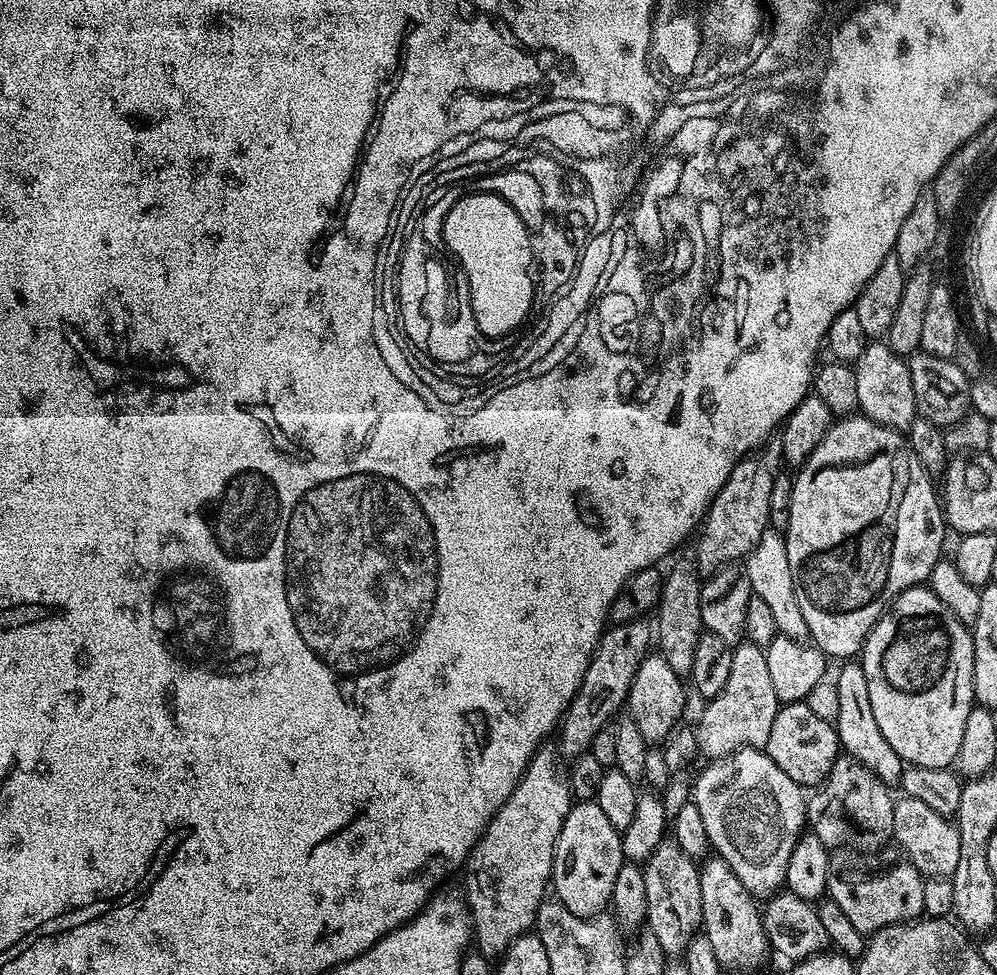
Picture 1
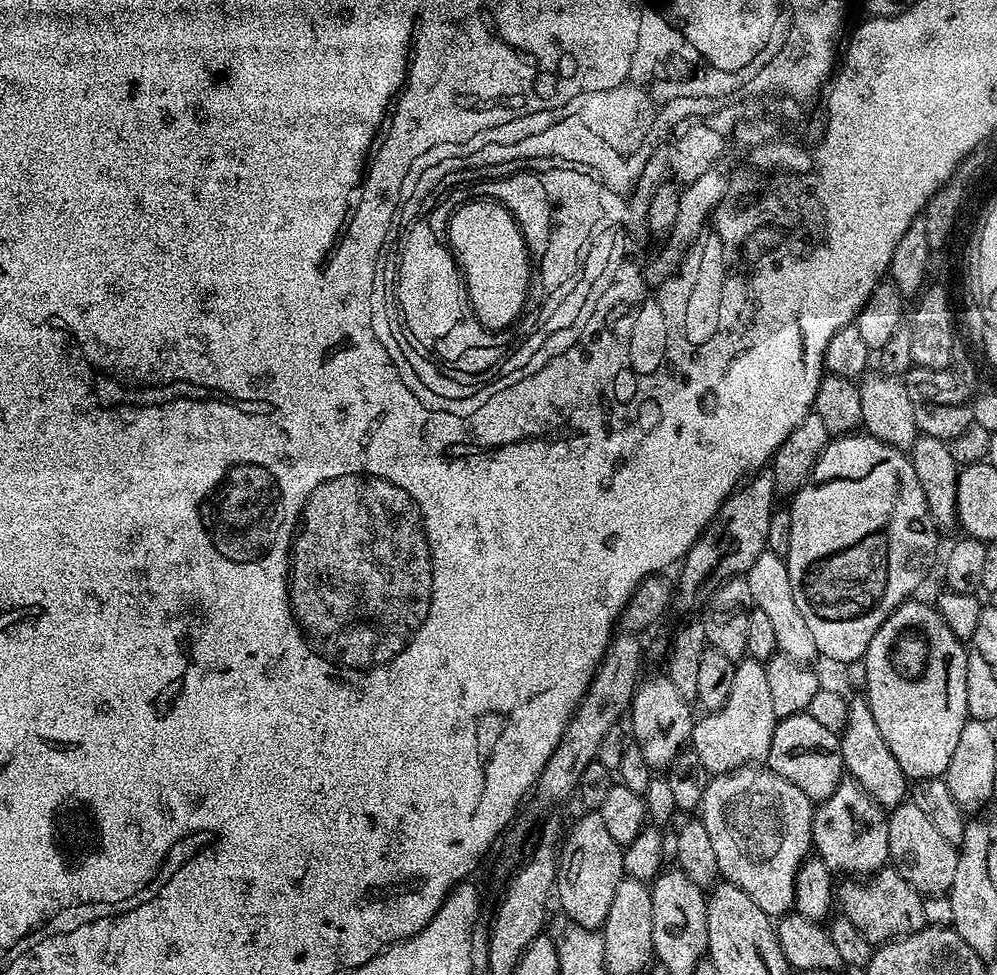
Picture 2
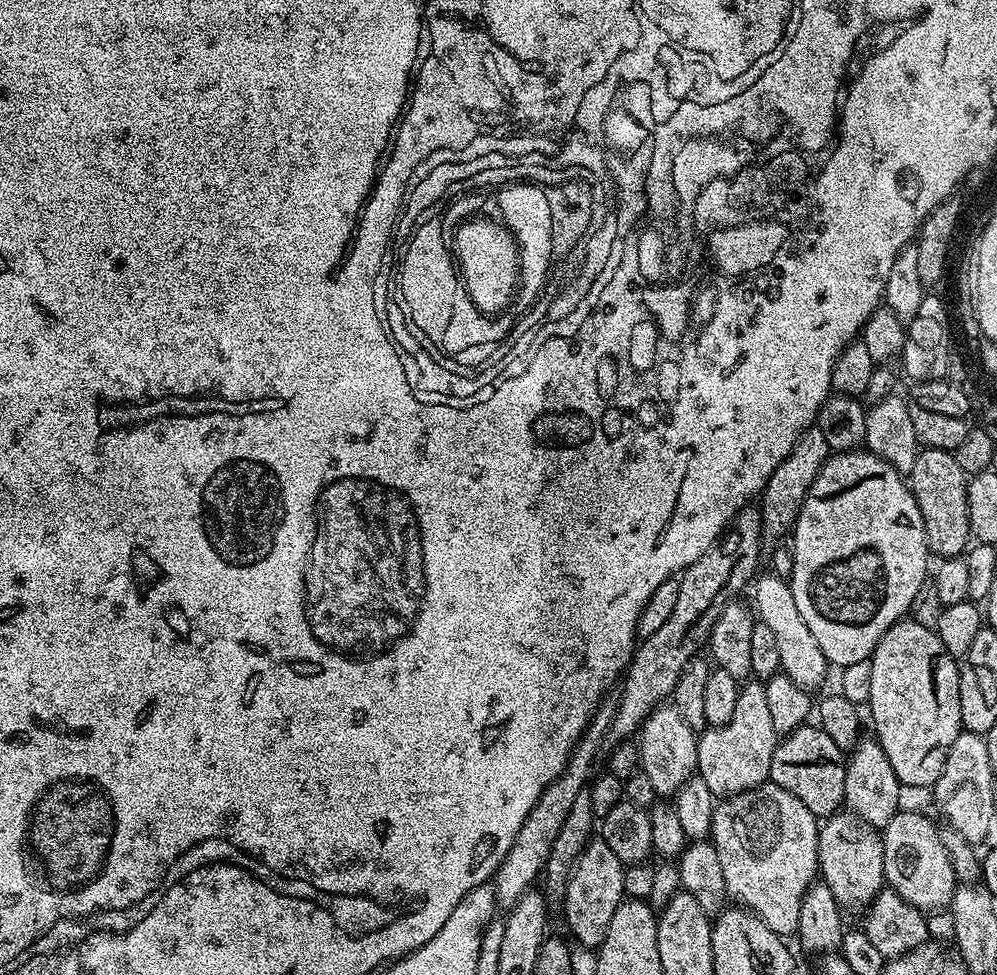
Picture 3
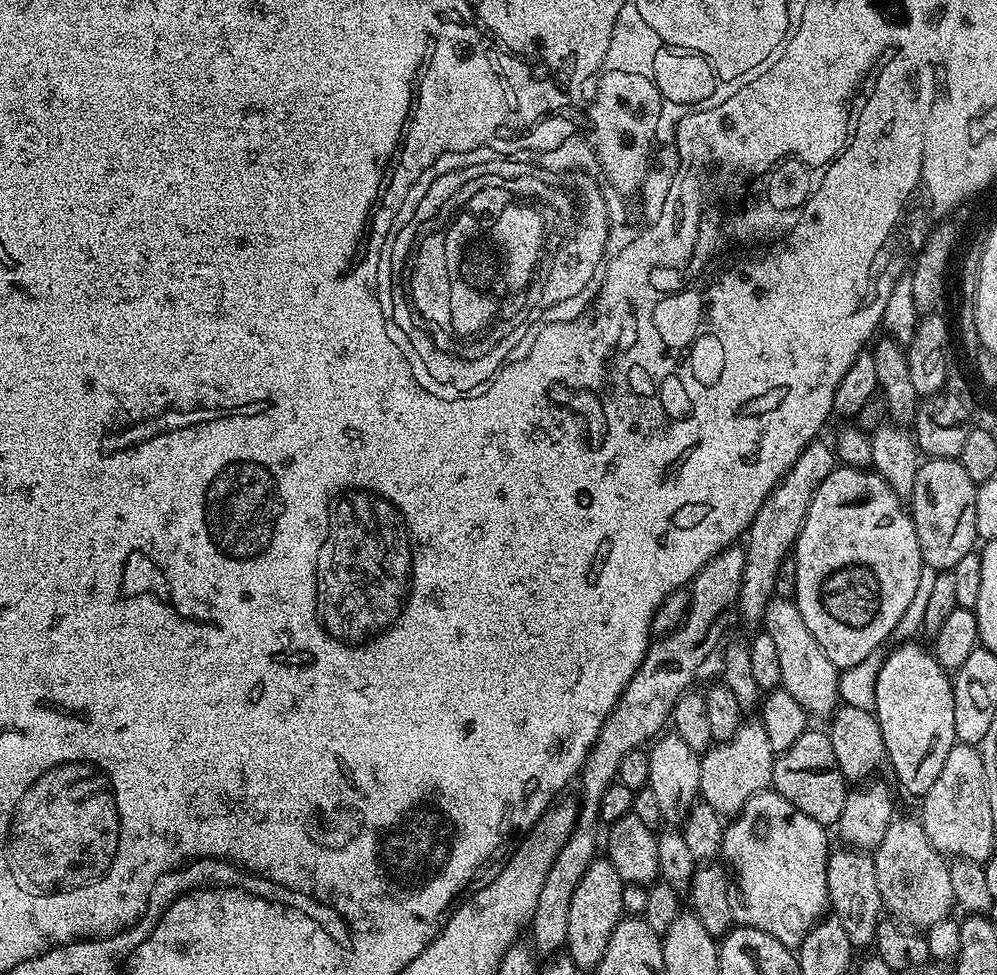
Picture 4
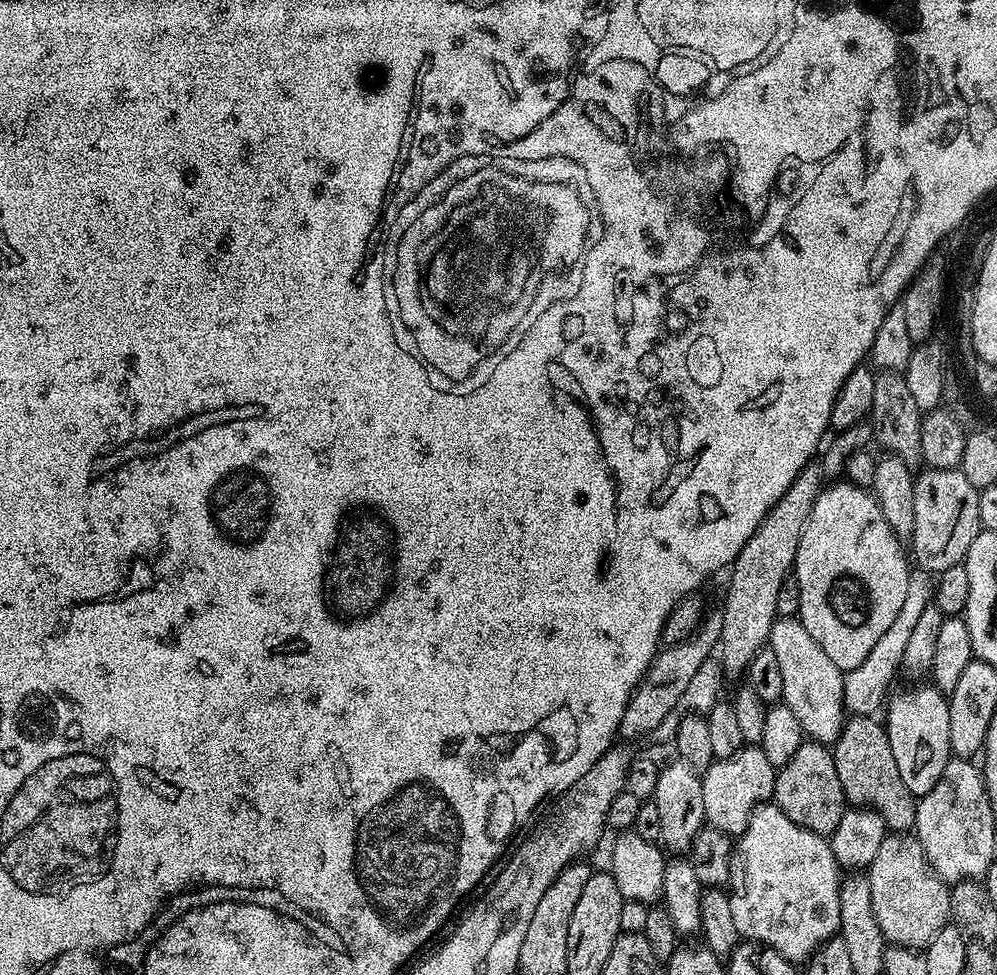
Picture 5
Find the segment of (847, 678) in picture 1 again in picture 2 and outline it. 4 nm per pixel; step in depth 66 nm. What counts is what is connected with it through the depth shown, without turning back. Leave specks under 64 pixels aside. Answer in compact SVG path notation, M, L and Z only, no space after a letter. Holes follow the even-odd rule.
M863 695L847 701L848 721L844 723L843 732L839 733L840 749L844 759L845 773L864 788L864 793L881 808L891 810L905 803L910 792L910 781L904 775L902 766L898 766L898 758L890 754L890 746L886 746L886 738L878 730L878 722L870 714L870 706Z

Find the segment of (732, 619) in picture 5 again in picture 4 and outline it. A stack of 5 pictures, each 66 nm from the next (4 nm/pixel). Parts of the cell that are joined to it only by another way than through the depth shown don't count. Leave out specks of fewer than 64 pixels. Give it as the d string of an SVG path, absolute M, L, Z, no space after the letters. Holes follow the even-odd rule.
M817 438L804 447L802 454L798 454L794 466L790 466L788 473L777 482L772 488L771 494L762 502L758 514L752 520L752 525L748 527L746 533L748 544L745 543L743 545L743 550L746 554L746 566L742 570L738 599L738 612L740 608L740 616L744 620L763 621L766 606L769 600L773 599L776 591L774 578L778 578L778 566L782 566L782 562L793 551L796 540L800 537L800 531L804 525L806 514L810 510L810 502L814 498L816 488L830 475L833 468L837 467L838 461L835 451L829 445L827 448L822 441L823 439Z

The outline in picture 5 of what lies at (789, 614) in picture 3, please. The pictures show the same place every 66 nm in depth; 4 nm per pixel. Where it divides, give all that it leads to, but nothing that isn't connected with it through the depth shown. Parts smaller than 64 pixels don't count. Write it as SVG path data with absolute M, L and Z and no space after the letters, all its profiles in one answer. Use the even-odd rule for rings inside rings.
M778 618L772 623L767 647L778 654L778 667L782 670L783 703L794 710L794 718L802 726L805 737L817 744L836 743L846 719L843 702L844 673L822 651L822 646L810 638L806 626L798 618Z

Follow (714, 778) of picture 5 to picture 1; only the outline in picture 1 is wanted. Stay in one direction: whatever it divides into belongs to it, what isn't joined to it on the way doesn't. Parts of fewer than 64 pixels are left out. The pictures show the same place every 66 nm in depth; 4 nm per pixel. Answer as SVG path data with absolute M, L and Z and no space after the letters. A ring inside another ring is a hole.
M740 642L732 648L730 678L715 698L703 705L700 725L695 725L696 746L699 755L709 761L729 756L739 748L763 749L770 738L770 726L774 726L776 712L782 707L770 682L770 670L766 666L764 649L756 644Z

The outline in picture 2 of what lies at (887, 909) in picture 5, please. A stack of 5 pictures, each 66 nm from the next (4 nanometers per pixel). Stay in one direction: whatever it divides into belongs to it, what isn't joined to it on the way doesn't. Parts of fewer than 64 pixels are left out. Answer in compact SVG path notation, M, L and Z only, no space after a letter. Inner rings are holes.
M905 802L891 809L888 816L888 833L890 834L890 850L888 851L891 863L896 871L914 886L921 894L944 894L954 882L954 870L958 870L958 848L942 834L938 834L934 822L918 810L911 802Z

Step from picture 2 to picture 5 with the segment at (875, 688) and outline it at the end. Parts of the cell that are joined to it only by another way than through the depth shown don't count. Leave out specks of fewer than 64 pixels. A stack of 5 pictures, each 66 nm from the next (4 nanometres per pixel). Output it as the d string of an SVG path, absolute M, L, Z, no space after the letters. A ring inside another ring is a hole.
M928 682L921 688L904 688L901 692L894 692L887 697L888 713L882 716L882 720L888 729L890 750L894 753L898 774L902 774L906 790L919 798L934 789L952 756L948 701L945 693Z

